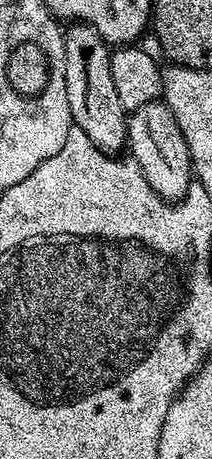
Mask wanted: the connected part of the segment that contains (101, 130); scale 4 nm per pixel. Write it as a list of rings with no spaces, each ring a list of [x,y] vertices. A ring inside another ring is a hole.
[[[73,22],[64,29],[67,62],[67,102],[76,128],[83,130],[100,152],[120,153],[129,138],[129,116],[115,90],[111,74],[111,46],[95,26]]]

